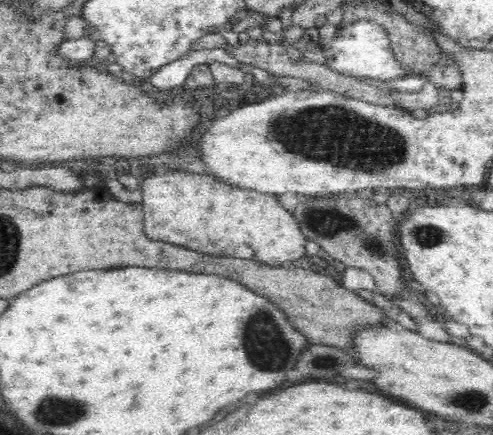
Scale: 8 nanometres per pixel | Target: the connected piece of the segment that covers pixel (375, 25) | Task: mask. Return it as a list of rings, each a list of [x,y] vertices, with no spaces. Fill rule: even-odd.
[[[356,20],[345,27],[331,30],[332,39],[328,49],[323,50],[327,66],[334,72],[344,76],[356,77],[362,80],[364,77],[376,83],[389,81],[395,78],[410,76],[408,69],[402,67],[402,63],[394,57],[392,43],[388,39],[388,31],[376,21]]]

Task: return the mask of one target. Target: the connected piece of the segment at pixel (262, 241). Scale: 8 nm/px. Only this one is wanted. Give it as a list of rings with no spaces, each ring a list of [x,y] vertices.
[[[184,170],[166,174],[145,174],[140,181],[143,192],[142,207],[144,212],[145,232],[150,240],[162,241],[189,248],[207,255],[222,255],[239,259],[255,260],[273,267],[290,265],[305,255],[306,236],[293,214],[278,202],[279,195],[232,188],[222,179],[210,175]]]

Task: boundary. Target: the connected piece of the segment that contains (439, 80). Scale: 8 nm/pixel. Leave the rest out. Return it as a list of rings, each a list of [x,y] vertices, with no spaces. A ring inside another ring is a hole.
[[[441,51],[438,62],[432,68],[422,69],[415,75],[423,76],[423,78],[427,78],[430,83],[450,91],[461,89],[463,85],[460,66],[456,63],[454,55],[450,55],[446,53],[446,51]]]

